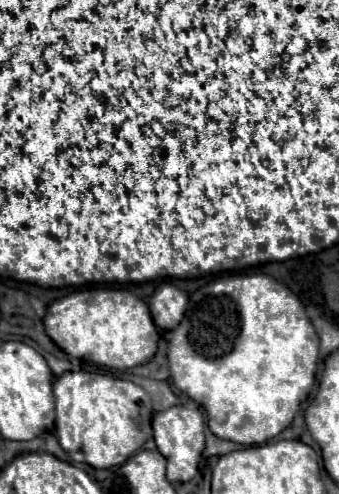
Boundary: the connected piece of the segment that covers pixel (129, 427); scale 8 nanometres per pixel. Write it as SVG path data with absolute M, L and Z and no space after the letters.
M82 370L65 372L55 380L53 396L56 415L55 435L59 438L59 444L69 456L73 456L73 460L87 462L95 469L107 469L123 464L153 434L151 398L147 398L147 394L133 382L123 382L111 376Z

